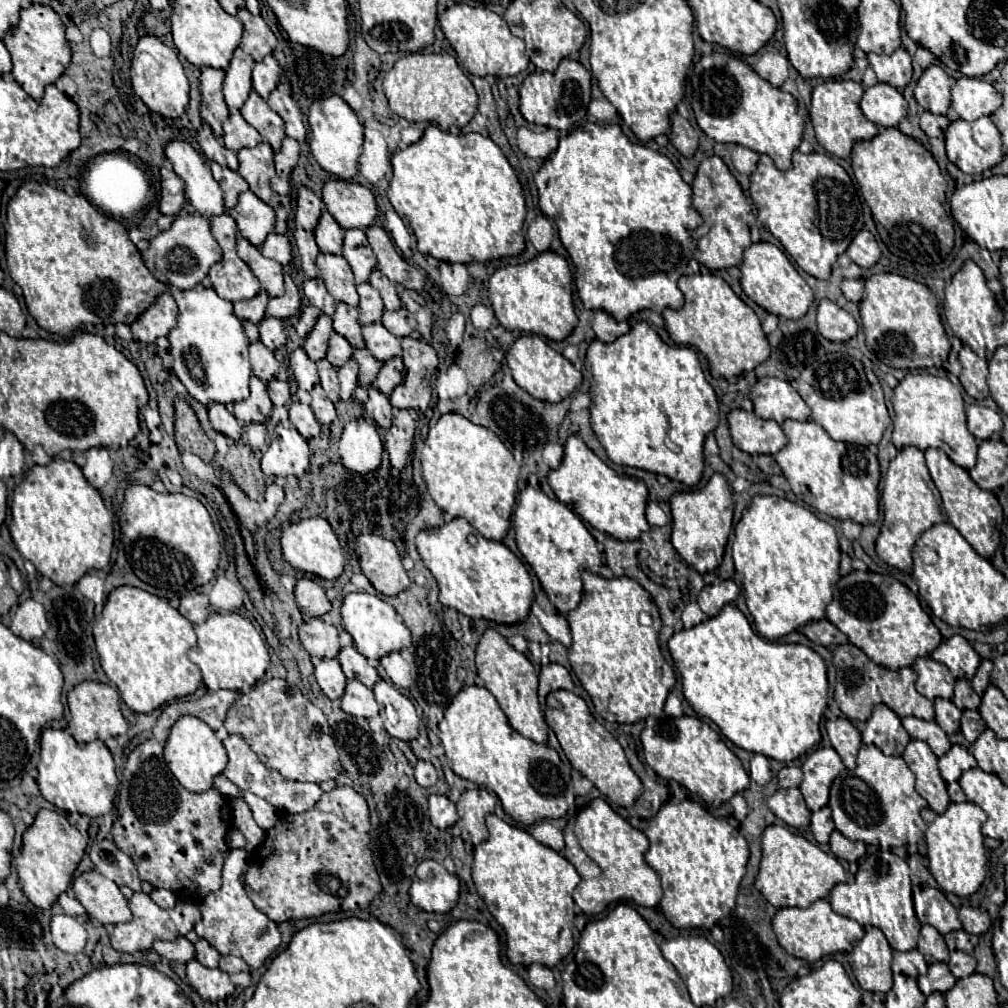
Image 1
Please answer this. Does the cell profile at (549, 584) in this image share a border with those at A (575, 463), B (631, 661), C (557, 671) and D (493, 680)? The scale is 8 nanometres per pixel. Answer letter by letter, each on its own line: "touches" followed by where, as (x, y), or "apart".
A: touches (570, 508)
B: touches (581, 588)
C: apart
D: apart

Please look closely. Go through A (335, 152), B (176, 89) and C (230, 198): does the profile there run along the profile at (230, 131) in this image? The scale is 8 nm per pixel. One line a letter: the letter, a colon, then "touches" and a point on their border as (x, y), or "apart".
A: apart
B: apart
C: apart

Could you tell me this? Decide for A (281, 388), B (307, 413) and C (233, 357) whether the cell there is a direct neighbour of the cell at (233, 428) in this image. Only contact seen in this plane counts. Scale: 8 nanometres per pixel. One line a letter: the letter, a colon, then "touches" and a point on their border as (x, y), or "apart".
A: apart
B: apart
C: touches (218, 402)

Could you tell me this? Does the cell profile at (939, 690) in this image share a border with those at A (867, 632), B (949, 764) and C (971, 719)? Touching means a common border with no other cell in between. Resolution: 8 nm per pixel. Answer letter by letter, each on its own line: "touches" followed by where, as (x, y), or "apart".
A: touches (919, 658)
B: apart
C: apart

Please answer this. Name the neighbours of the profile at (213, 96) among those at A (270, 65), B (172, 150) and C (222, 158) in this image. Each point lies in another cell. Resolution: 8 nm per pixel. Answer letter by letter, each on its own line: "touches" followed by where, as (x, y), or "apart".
A: apart
B: apart
C: touches (212, 129)

